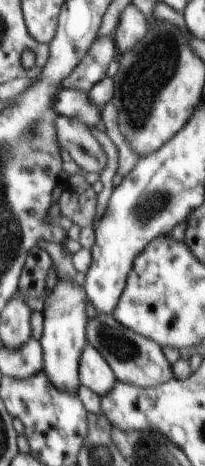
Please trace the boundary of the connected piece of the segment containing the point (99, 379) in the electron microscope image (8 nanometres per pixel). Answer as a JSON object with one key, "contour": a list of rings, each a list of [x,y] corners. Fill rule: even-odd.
{"contour":[[[85,343],[83,347],[78,371],[79,383],[99,396],[107,395],[118,381],[107,361],[91,343]]]}

